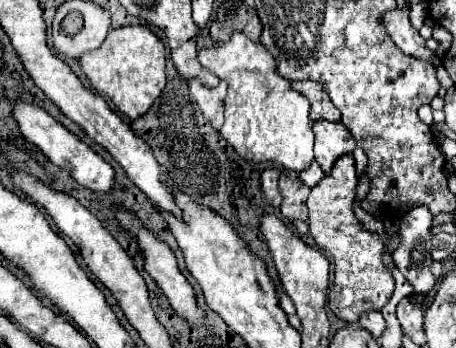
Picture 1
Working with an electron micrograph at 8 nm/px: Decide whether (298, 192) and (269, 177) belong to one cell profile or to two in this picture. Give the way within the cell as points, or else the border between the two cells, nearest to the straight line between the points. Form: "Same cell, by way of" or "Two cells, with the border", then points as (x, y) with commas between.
Two cells, with the border (277, 210), (280, 208), (280, 205), (283, 201), (282, 194), (279, 190), (279, 178), (281, 175), (281, 169)

